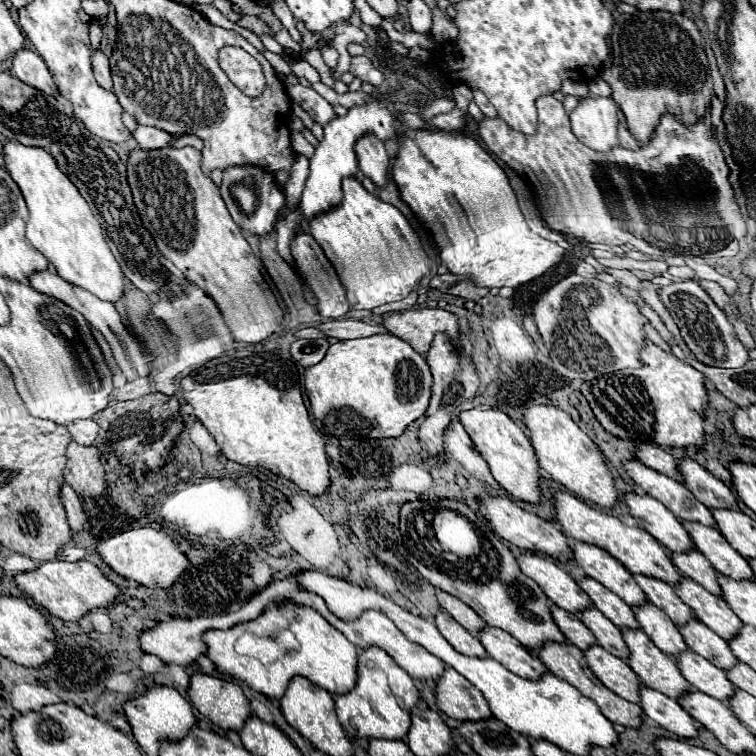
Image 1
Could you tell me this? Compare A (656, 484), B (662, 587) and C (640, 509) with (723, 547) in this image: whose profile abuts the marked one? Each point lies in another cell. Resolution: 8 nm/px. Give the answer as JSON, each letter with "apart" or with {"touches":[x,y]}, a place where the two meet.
{"A":{"touches":[700,522]},"B":"apart","C":{"touches":[688,533]}}

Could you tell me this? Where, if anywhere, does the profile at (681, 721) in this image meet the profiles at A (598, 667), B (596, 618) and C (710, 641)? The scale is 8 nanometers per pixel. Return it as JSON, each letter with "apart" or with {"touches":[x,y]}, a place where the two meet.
{"A":{"touches":[639,693]},"B":"apart","C":"apart"}

